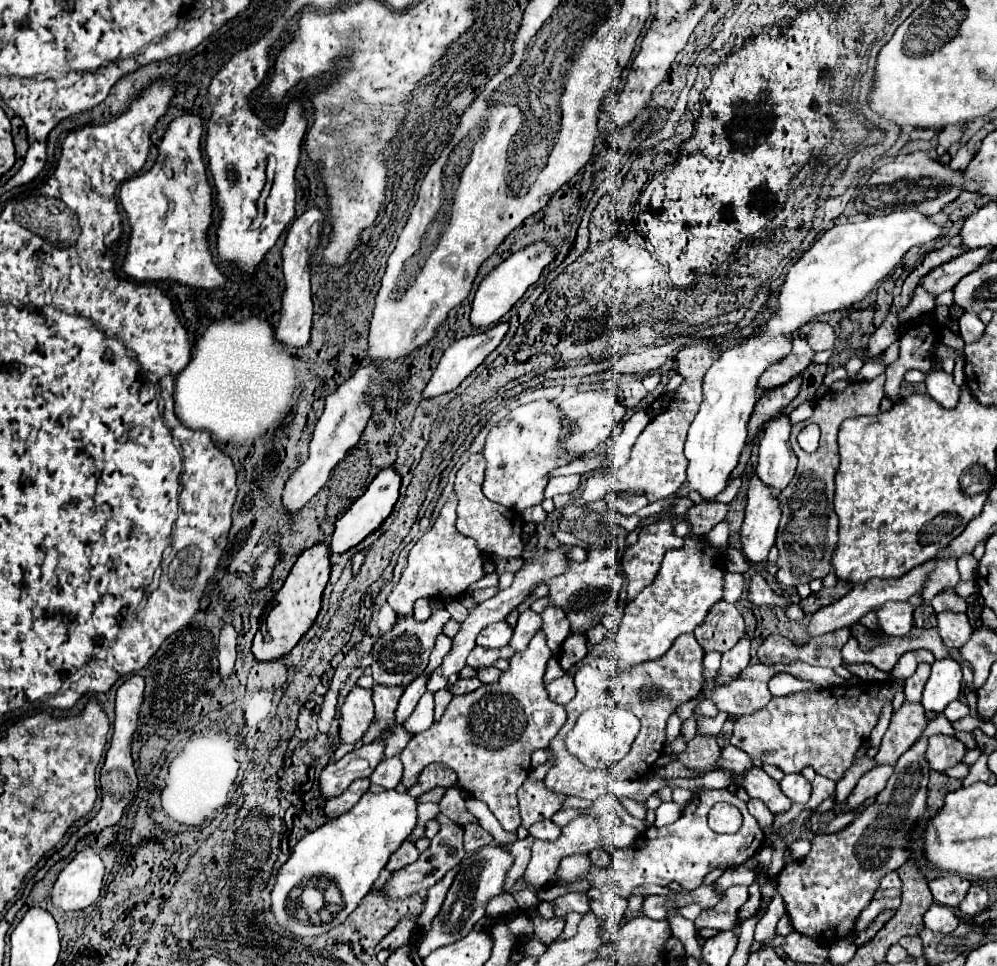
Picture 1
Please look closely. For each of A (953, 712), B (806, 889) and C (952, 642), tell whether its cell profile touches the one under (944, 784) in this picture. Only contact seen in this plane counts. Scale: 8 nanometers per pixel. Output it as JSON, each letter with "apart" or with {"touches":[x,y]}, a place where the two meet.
{"A":"apart","B":{"touches":[926,791]},"C":"apart"}

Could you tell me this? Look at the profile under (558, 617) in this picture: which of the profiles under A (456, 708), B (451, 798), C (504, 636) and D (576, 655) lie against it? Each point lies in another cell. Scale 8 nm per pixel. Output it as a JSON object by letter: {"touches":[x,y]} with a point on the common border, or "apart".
{"A":{"touches":[546,643]},"B":"apart","C":"apart","D":{"touches":[562,643]}}

